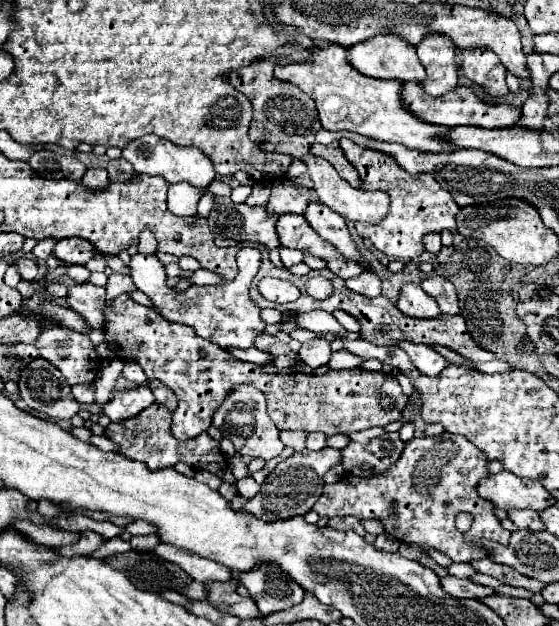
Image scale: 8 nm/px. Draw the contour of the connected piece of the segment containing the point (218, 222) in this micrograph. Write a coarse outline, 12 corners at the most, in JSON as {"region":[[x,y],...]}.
{"region":[[214,197],[208,225],[216,245],[278,247],[266,207]]}

